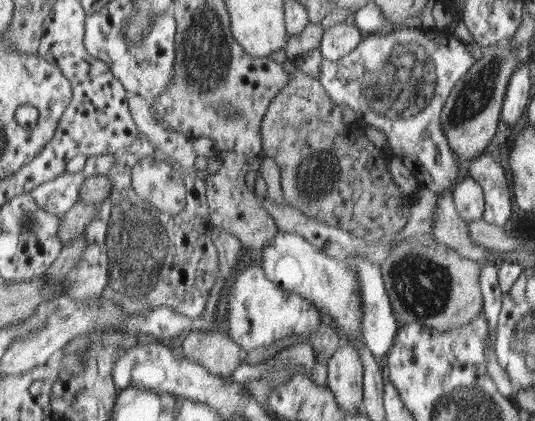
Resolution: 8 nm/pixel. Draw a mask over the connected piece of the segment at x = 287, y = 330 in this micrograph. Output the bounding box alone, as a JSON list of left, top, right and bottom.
[226,262,321,353]

